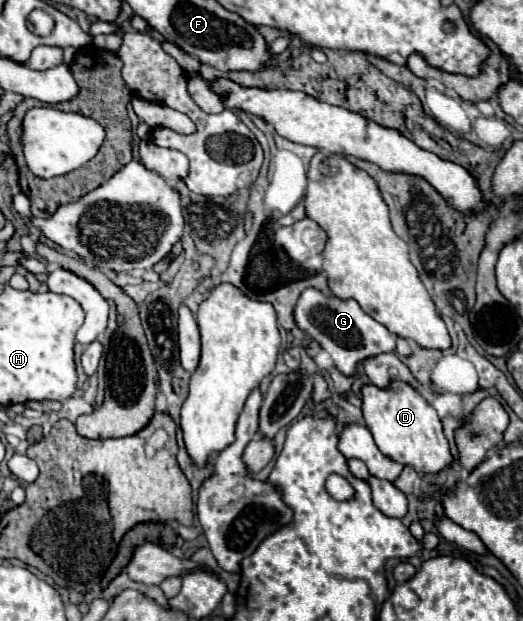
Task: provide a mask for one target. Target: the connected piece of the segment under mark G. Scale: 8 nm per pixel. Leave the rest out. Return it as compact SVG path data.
M306 288L296 306L294 306L294 320L300 330L306 332L306 336L316 342L322 350L326 350L334 366L344 374L344 376L354 376L358 372L358 366L366 358L374 358L384 352L394 352L396 350L396 338L372 316L368 316L358 302L354 300L342 300L332 294L322 294L316 288Z

